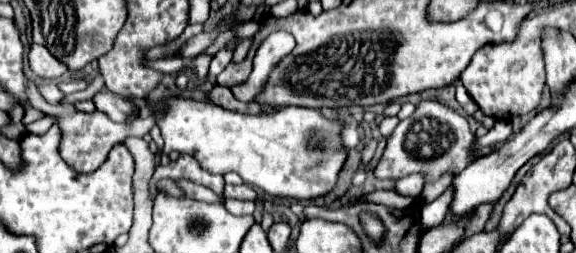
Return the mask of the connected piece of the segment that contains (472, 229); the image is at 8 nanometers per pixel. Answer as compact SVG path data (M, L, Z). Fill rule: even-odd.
M481 204L481 210L477 210L477 214L473 214L465 236L471 236L471 234L477 234L477 232L483 230L483 226L485 226L489 214L491 214L491 208L493 208L493 204Z

